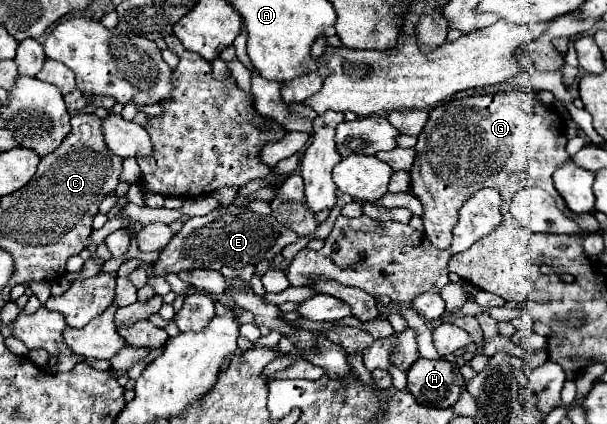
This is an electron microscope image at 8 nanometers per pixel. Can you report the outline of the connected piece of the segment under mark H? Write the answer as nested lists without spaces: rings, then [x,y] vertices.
[[[420,357],[408,369],[408,391],[422,405],[452,407],[464,389],[466,379],[452,361]]]

